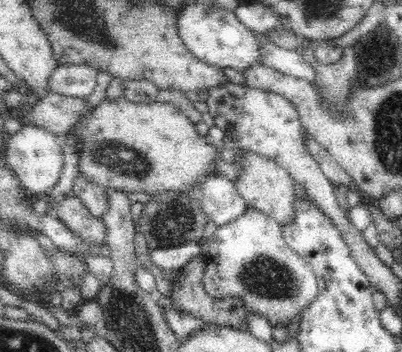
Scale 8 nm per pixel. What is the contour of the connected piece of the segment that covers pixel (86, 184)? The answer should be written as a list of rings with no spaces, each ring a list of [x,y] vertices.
[[[78,173],[72,185],[72,195],[78,197],[94,217],[101,218],[108,211],[105,187]]]

